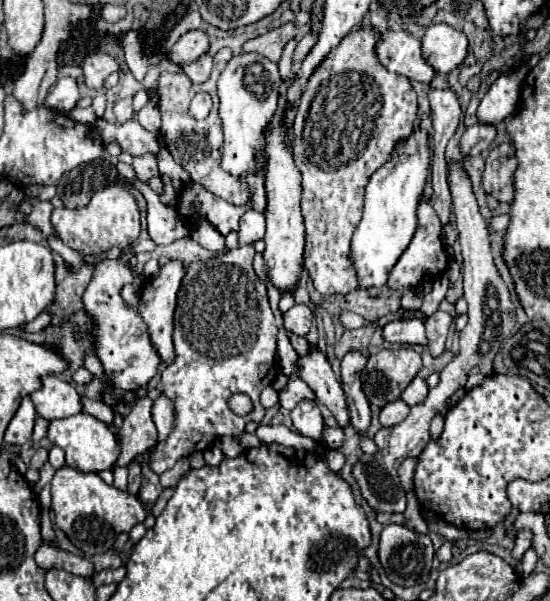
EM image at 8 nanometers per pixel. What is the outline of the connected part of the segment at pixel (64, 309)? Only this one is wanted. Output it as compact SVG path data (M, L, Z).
M83 264L83 268L77 274L71 274L65 266L59 266L55 270L55 282L57 282L57 296L53 304L49 306L51 314L51 326L61 326L69 314L73 314L81 308L81 296L87 287L93 274L93 265Z

